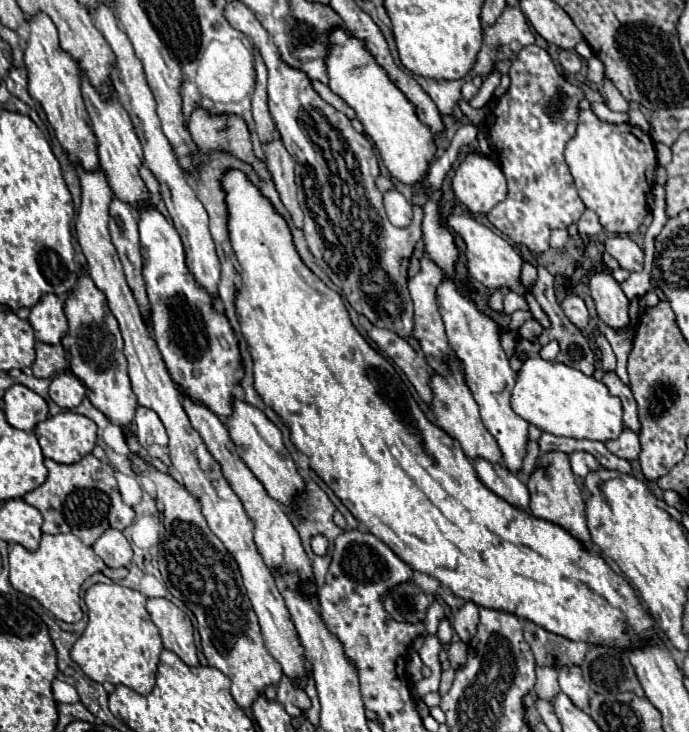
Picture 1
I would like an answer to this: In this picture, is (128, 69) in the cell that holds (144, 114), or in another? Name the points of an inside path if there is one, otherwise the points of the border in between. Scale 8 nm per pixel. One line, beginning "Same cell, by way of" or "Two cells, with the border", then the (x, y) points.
Same cell, by way of (132, 91)

